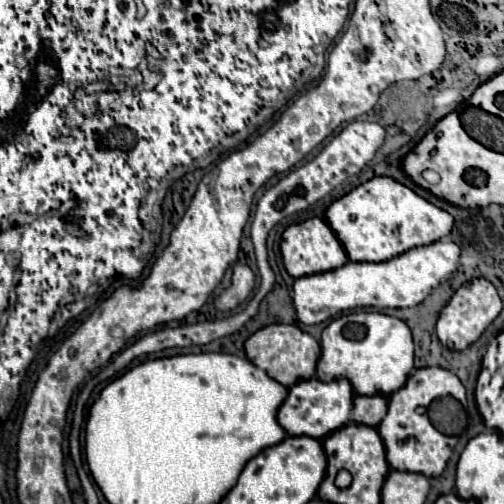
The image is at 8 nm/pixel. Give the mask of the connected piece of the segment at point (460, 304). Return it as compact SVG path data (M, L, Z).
M478 277L478 279L470 279L470 281L462 283L454 291L454 295L446 303L446 307L440 311L440 317L436 323L436 335L440 339L440 345L448 347L452 351L466 349L484 333L484 329L498 317L500 311L502 311L502 301L498 297L496 287L488 279Z

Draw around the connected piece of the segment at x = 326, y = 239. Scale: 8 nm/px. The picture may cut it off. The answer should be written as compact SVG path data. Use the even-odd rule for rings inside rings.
M312 217L308 221L302 221L302 223L296 223L296 225L290 225L284 235L282 235L282 241L280 241L280 251L282 251L282 261L284 261L284 267L286 271L298 279L298 277L304 277L304 275L314 275L314 273L324 273L324 271L332 271L332 269L338 269L342 267L348 257L346 257L346 251L342 249L340 241L336 239L336 235L332 233L332 229L326 225L326 221L318 219L318 217Z

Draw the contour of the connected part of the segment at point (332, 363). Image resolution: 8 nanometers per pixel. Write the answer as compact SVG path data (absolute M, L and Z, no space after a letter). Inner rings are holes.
M364 311L348 313L348 315L342 315L330 321L326 329L322 331L320 347L322 347L322 353L316 365L316 377L320 381L332 381L334 377L346 377L352 383L354 391L360 395L374 395L374 393L390 395L398 391L406 383L406 377L410 375L410 369L414 363L414 343L412 343L408 325L384 313L364 313Z

